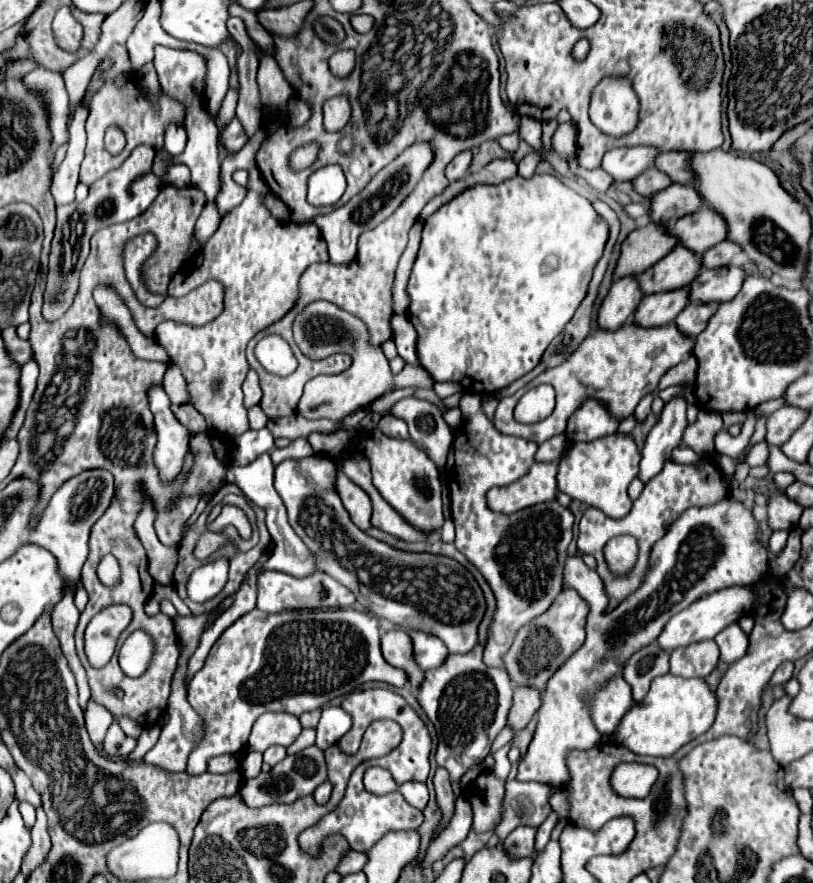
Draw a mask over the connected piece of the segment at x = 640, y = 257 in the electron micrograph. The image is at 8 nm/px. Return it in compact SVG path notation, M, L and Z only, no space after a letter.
M649 223L645 227L629 233L621 247L621 257L617 261L615 275L639 275L659 259L663 259L675 247L675 237L667 237L665 225Z

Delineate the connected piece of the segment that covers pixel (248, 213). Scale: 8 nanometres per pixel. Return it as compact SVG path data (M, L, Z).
M259 169L249 171L247 189L249 193L245 201L225 213L217 233L199 253L181 265L169 285L169 295L181 297L207 283L211 273L211 277L223 283L227 291L223 313L201 327L163 321L155 329L155 339L167 349L171 361L181 367L195 409L205 417L213 433L231 439L249 431L242 391L245 375L249 371L245 357L247 343L257 331L281 319L295 305L297 281L301 273L311 263L329 261L327 243L315 223L279 223L261 205L259 199L269 189Z

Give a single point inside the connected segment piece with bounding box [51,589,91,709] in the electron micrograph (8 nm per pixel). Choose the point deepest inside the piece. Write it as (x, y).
(65, 618)

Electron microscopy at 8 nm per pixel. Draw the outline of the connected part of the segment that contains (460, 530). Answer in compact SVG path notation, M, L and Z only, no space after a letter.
M465 393L461 399L461 411L463 411L463 425L457 429L449 457L447 457L447 469L449 469L449 489L451 489L451 517L455 523L455 547L483 573L487 583L491 585L495 599L497 599L497 613L493 617L493 623L489 627L489 643L483 653L483 661L489 667L503 669L503 653L511 647L511 641L515 639L515 633L527 625L527 621L539 617L545 613L557 593L563 591L563 565L569 557L567 549L573 539L573 513L565 507L561 507L557 501L553 503L541 503L533 505L531 509L521 509L517 513L495 513L487 507L487 489L493 486L509 485L524 476L535 462L537 443L503 435L499 433L493 423L481 413L481 397L477 393Z

